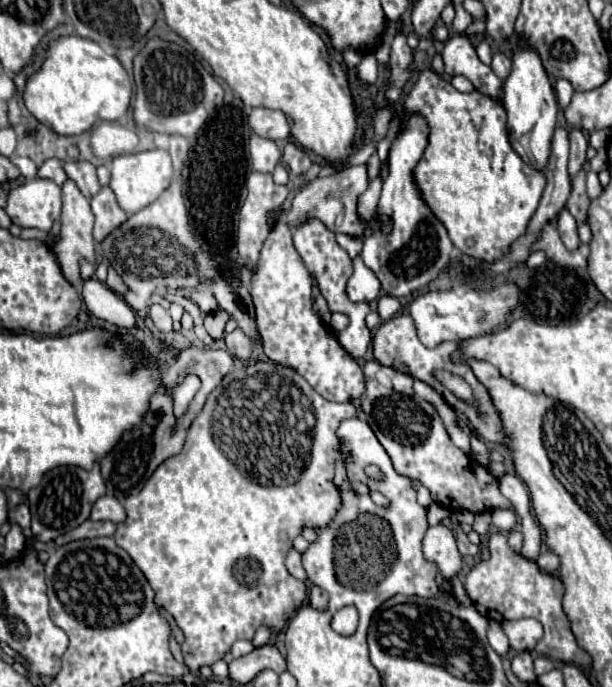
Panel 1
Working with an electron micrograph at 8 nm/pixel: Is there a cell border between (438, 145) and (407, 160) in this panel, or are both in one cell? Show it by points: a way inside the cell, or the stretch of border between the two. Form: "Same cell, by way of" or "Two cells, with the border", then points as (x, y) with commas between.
Two cells, with the border (426, 121), (429, 127), (428, 144), (423, 152), (423, 157), (412, 171), (415, 186), (417, 186)

